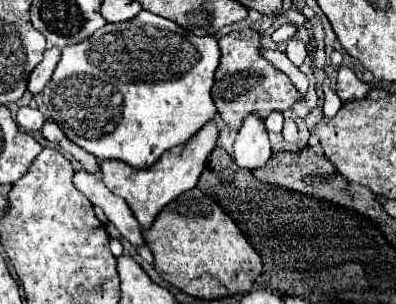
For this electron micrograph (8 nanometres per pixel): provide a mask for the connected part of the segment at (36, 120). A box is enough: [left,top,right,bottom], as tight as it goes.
[16,106,44,132]

